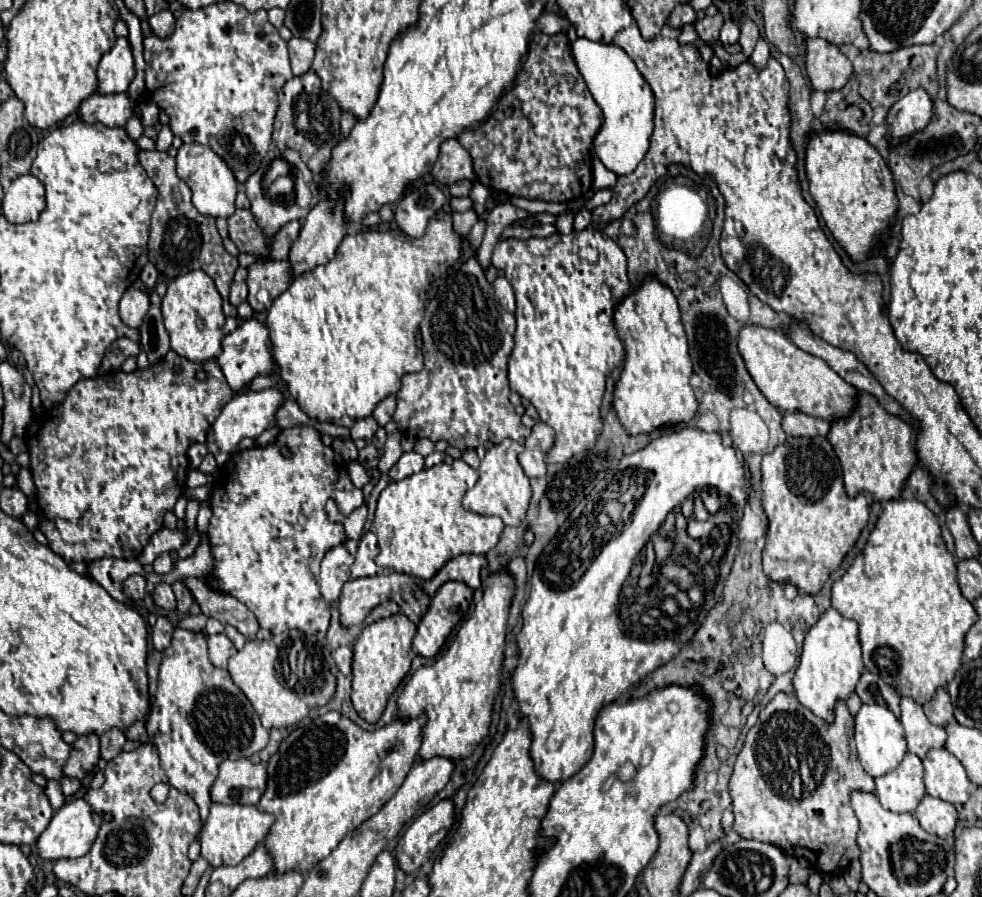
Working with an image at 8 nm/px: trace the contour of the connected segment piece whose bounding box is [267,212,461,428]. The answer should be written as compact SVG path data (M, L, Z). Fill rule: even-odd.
M439 212L429 220L423 238L409 238L399 230L347 234L333 260L295 278L291 286L273 300L267 312L273 360L279 366L289 394L309 418L351 428L357 420L371 416L383 398L395 394L405 374L423 368L415 334L425 308L421 294L425 294L441 264L451 266L461 256L459 244L461 240L453 232L451 214L447 212Z

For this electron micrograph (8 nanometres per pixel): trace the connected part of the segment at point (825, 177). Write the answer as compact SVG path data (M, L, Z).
M835 130L835 132L815 134L811 138L807 146L807 156L805 156L805 170L809 178L811 196L817 202L827 228L833 232L835 240L845 248L845 252L853 260L863 260L869 254L869 250L875 246L875 242L879 240L879 234L887 230L889 218L897 212L895 182L885 160L865 138L855 136L851 132Z

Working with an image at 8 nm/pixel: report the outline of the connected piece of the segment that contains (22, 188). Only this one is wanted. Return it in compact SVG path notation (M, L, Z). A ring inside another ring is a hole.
M33 174L11 182L3 196L3 216L11 224L25 224L39 218L45 208L45 188Z

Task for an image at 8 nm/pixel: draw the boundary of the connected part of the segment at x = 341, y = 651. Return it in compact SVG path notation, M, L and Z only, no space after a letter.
M339 646L335 652L333 652L333 658L335 658L335 664L337 668L345 674L345 676L351 676L351 662L353 662L353 652L349 646Z

